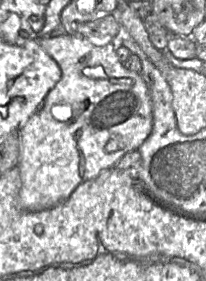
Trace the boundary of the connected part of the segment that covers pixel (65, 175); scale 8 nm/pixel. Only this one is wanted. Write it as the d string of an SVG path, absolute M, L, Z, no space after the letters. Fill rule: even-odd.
M67 34L43 37L37 43L58 64L61 79L20 129L19 203L22 209L29 212L51 209L66 201L80 185L115 167L126 153L137 150L153 127L149 89L139 73L130 72L124 67L117 57L112 40L89 40ZM58 104L69 104L72 107L69 120L59 121L52 115L53 106Z

